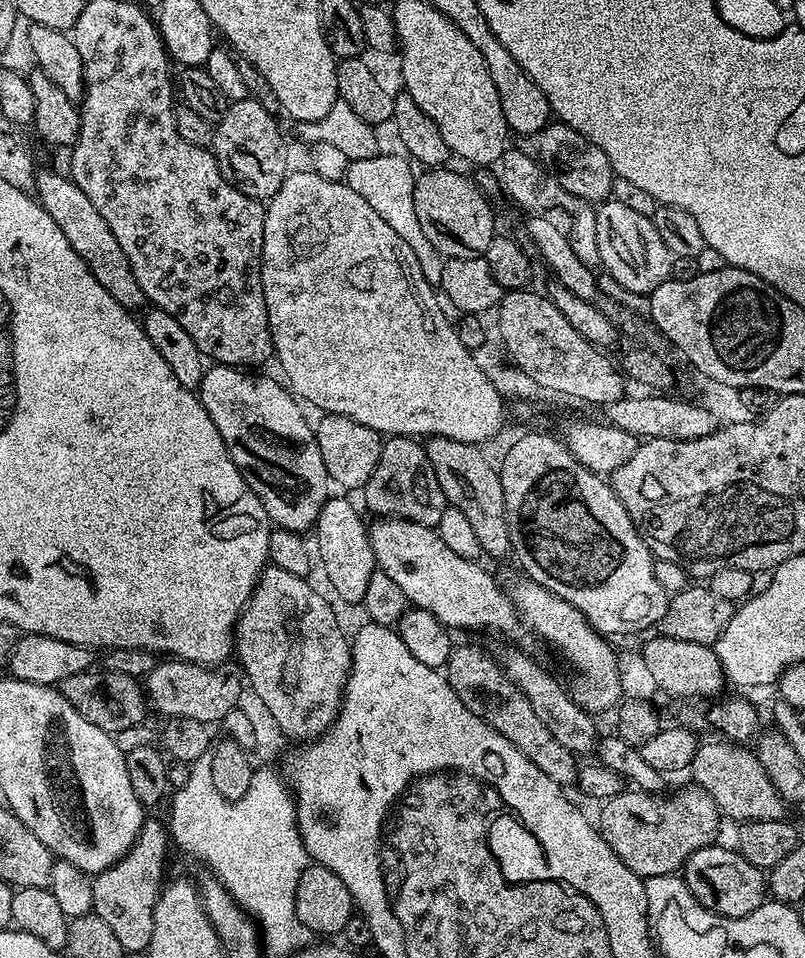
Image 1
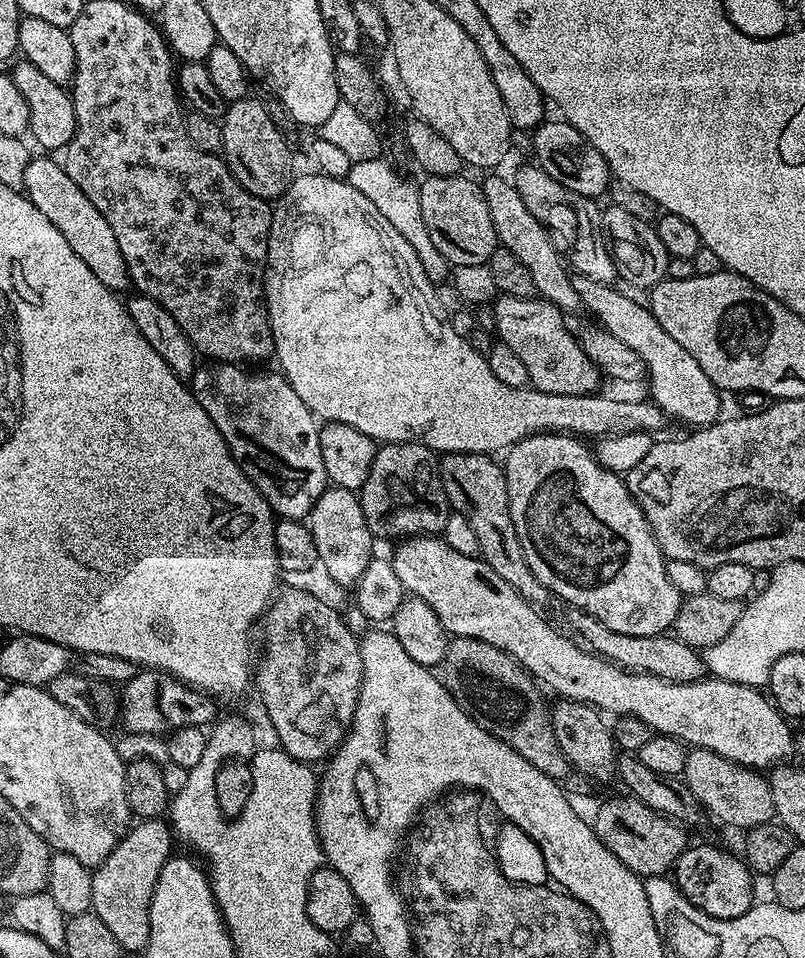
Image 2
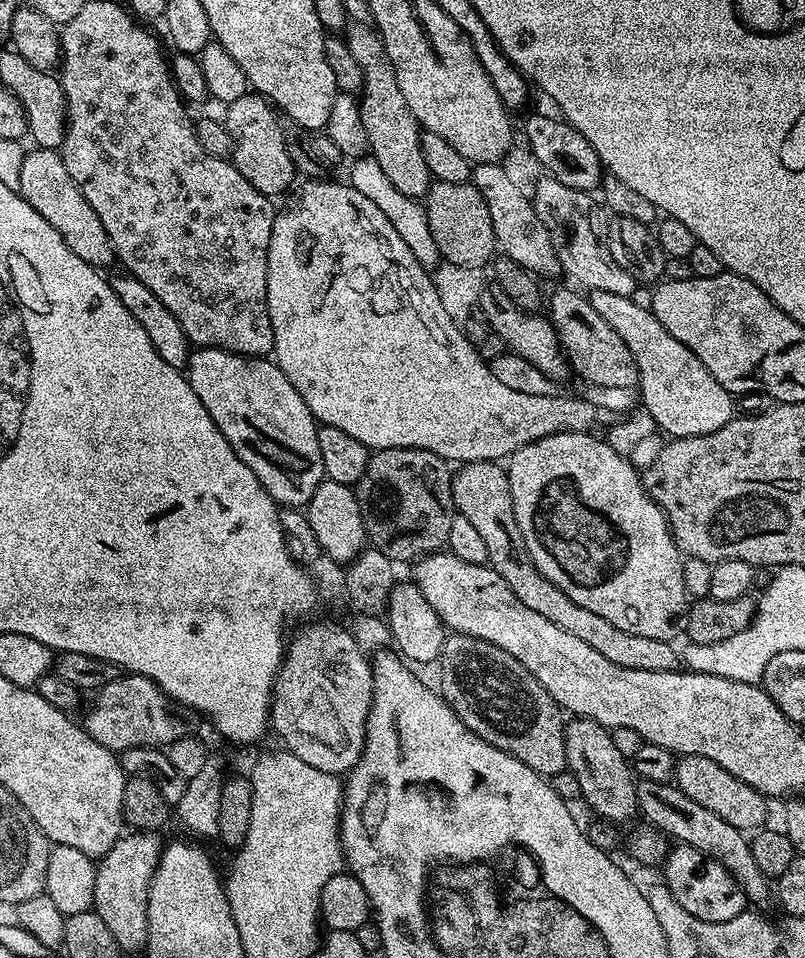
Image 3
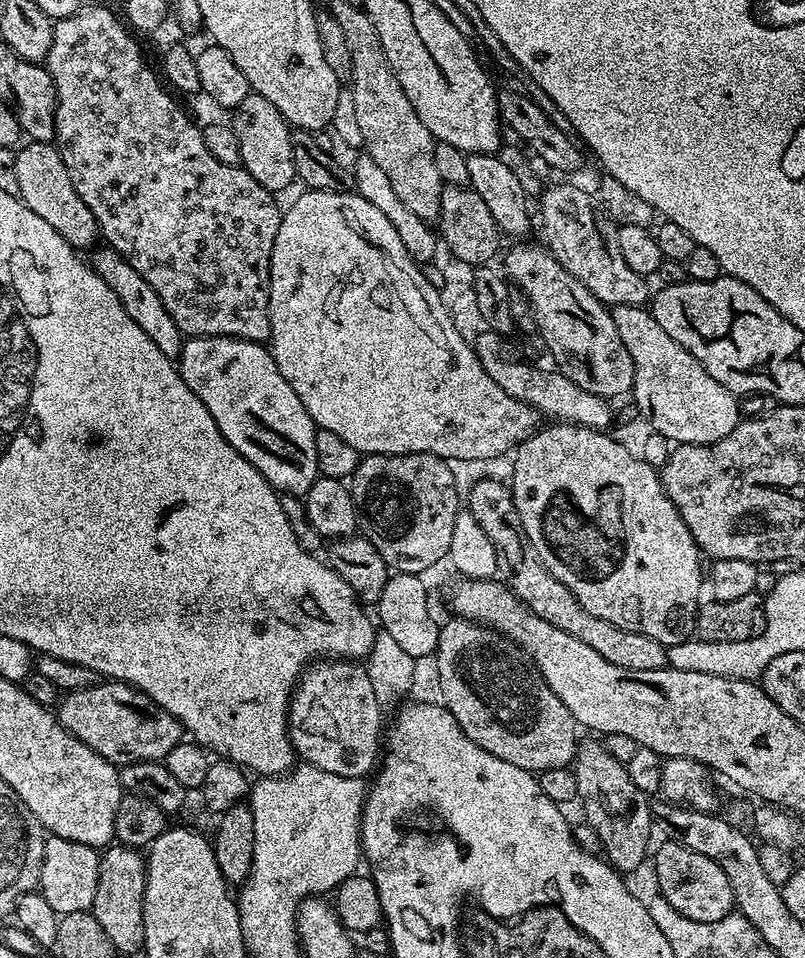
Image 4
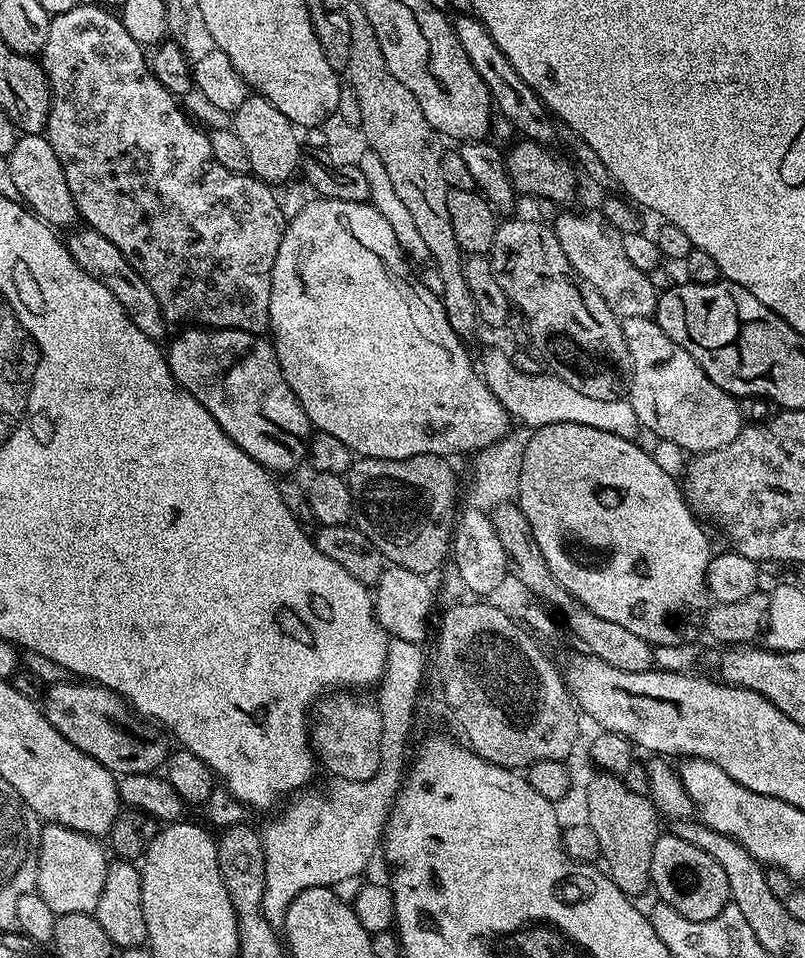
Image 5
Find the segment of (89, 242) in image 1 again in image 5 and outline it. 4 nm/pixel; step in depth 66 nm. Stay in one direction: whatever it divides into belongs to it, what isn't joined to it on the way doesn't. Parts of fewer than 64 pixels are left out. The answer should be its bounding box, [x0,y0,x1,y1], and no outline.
[7,135,78,230]

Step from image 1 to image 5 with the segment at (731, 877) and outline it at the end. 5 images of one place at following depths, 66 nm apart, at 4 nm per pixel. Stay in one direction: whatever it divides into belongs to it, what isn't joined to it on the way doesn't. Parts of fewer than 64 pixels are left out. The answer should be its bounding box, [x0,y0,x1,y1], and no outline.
[648,834,730,922]

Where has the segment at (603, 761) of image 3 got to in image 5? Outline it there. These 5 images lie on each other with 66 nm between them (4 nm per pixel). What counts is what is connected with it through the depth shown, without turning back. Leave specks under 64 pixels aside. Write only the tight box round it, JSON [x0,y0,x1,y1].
[586,774,662,898]

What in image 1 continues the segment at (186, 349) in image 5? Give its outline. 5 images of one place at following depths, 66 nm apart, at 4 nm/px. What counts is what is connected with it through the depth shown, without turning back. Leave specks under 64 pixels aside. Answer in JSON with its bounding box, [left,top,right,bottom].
[200,363,330,533]

